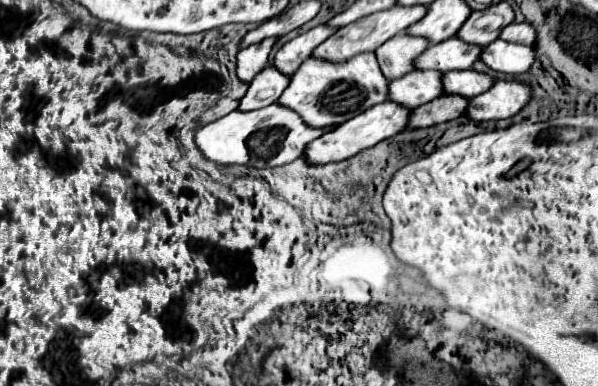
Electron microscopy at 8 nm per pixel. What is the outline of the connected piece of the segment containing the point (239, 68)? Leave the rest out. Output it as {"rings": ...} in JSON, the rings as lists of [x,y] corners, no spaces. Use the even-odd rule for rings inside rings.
{"rings":[[[266,39],[266,41],[260,41],[256,45],[242,49],[236,55],[236,75],[242,83],[250,83],[266,67],[268,53],[274,43],[276,39]]]}

